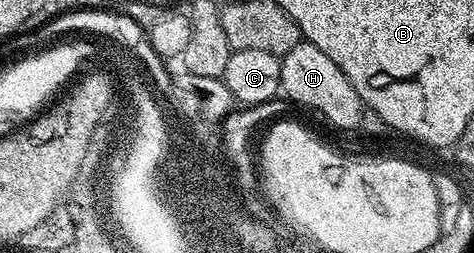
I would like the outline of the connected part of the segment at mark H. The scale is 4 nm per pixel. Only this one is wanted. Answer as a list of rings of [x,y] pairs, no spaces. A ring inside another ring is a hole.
[[[301,41],[280,59],[280,90],[293,104],[301,103],[304,107],[313,107],[320,115],[325,115],[330,122],[342,130],[359,128],[360,116],[365,111],[365,104],[360,101],[360,94],[350,85],[346,73],[322,53],[313,43]]]

